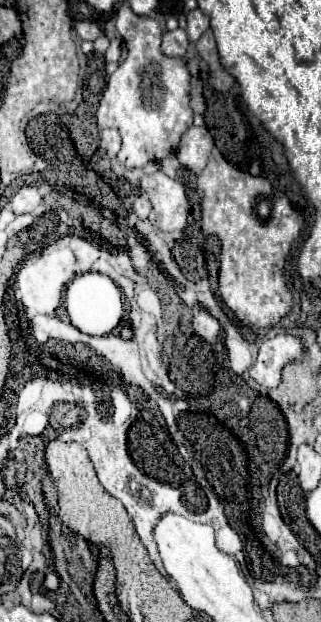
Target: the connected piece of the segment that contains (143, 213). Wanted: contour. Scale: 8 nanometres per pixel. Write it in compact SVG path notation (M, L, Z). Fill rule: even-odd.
M147 193L140 194L139 198L136 199L132 206L132 211L138 216L140 220L148 219L152 211L152 205Z

